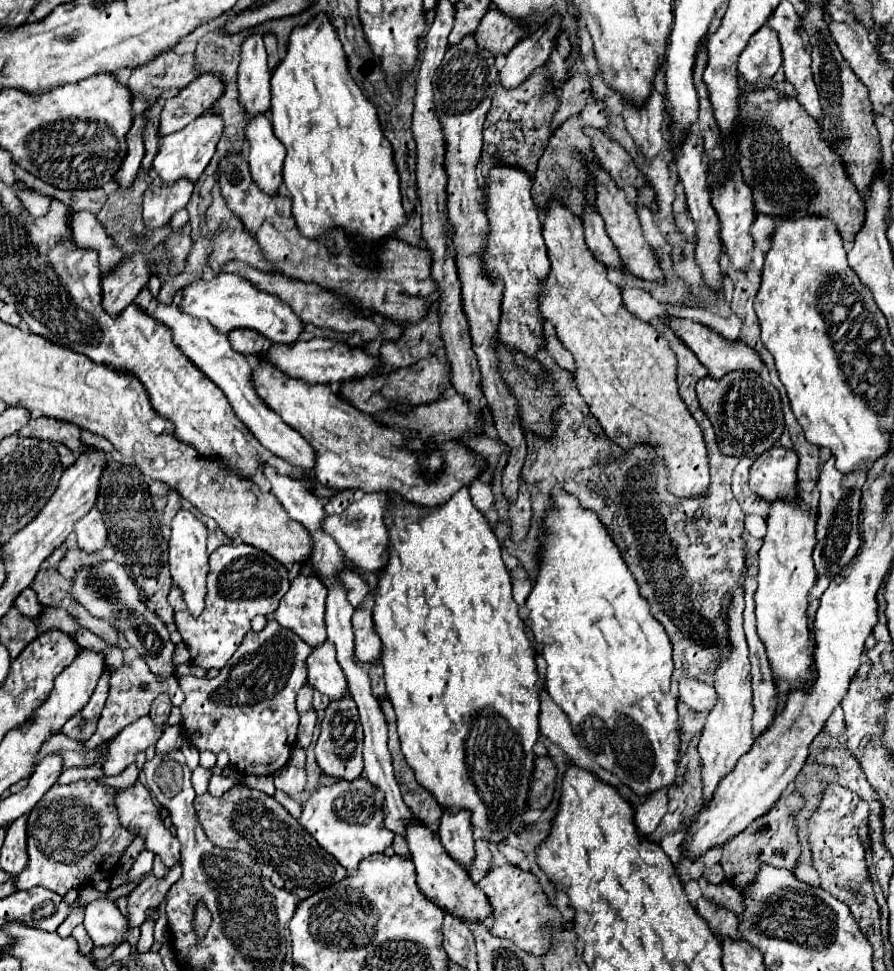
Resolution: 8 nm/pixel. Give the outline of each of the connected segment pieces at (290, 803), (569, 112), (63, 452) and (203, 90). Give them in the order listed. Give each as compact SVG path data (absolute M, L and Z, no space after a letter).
M276 790L274 797L289 811L289 813L291 813L291 815L293 815L293 817L296 819L300 817L302 813L302 807L300 804L292 800L280 790Z
M579 71L577 75L573 75L571 79L567 79L561 87L561 97L559 97L559 107L553 115L551 121L551 131L555 131L561 123L565 123L569 117L577 115L579 111L583 111L583 107L587 105L587 97L591 95L591 87L589 87L589 77Z
M62 444L57 445L56 450L58 451L60 463L64 469L72 465L80 455L80 453L73 453Z
M199 75L197 79L193 79L173 99L165 101L165 107L161 111L159 137L167 137L187 127L199 115L209 111L221 93L223 93L223 83L219 81L219 77Z

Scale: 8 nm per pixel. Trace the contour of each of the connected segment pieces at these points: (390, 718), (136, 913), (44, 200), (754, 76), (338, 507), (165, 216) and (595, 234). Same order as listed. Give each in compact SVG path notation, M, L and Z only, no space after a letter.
M379 699L379 703L381 703L381 711L383 711L385 719L387 719L387 727L389 727L389 751L391 751L391 757L393 757L395 777L397 777L397 783L401 787L405 805L413 811L413 815L417 819L421 819L427 827L431 827L433 831L437 831L439 819L441 819L439 803L435 803L431 799L431 795L427 795L425 791L421 791L421 787L415 783L415 775L413 775L411 767L407 767L407 761L403 759L391 701L389 699Z
M177 863L177 867L173 867L165 879L157 879L153 873L147 873L141 879L141 883L127 895L127 917L131 927L137 927L145 921L147 909L157 907L163 901L165 893L179 879L181 873L183 873L183 867L181 863Z
M27 189L27 191L21 193L21 201L23 201L25 209L27 209L31 215L41 217L41 215L45 215L45 213L49 211L49 201L51 201L51 197L41 195L41 193L33 191L33 189Z
M763 25L747 43L739 57L739 75L747 81L747 85L761 85L771 79L781 67L781 51L779 39L775 31Z
M354 489L340 490L324 506L327 515L342 513L353 501Z
M155 177L143 197L143 223L151 229L165 227L179 209L185 209L191 193L193 183L189 179L181 179L175 185L163 185L163 181Z
M587 211L587 215L583 215L581 223L583 223L583 229L585 229L585 243L593 251L593 255L601 263L605 263L607 267L617 267L617 269L623 267L615 245L611 243L611 239L605 233L605 223L597 215L597 211Z

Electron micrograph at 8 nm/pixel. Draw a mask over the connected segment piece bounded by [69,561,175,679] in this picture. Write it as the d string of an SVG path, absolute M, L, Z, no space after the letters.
M101 561L97 565L85 565L77 569L77 573L71 579L71 597L83 605L93 617L111 623L115 629L119 629L131 647L135 647L141 657L149 659L149 669L165 679L167 675L173 675L175 665L171 663L171 653L175 645L169 639L169 631L165 623L151 611L151 605L139 599L139 589L129 579L125 567L115 561Z

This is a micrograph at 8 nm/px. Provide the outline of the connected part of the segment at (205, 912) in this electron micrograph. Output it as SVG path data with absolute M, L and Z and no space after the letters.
M199 903L195 909L194 926L195 935L203 939L211 925L212 915L203 903Z

